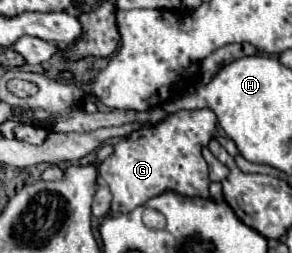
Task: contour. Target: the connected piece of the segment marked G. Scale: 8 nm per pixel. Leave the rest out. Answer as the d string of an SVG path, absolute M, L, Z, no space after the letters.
M193 109L193 111L177 111L167 115L159 123L151 127L139 127L129 137L121 139L115 145L113 155L109 155L101 163L101 179L109 185L113 193L111 211L113 213L129 213L131 209L145 205L151 197L163 193L165 189L173 189L181 195L189 197L205 197L209 199L209 175L207 163L201 155L201 147L205 147L213 135L217 135L217 117L211 109Z

